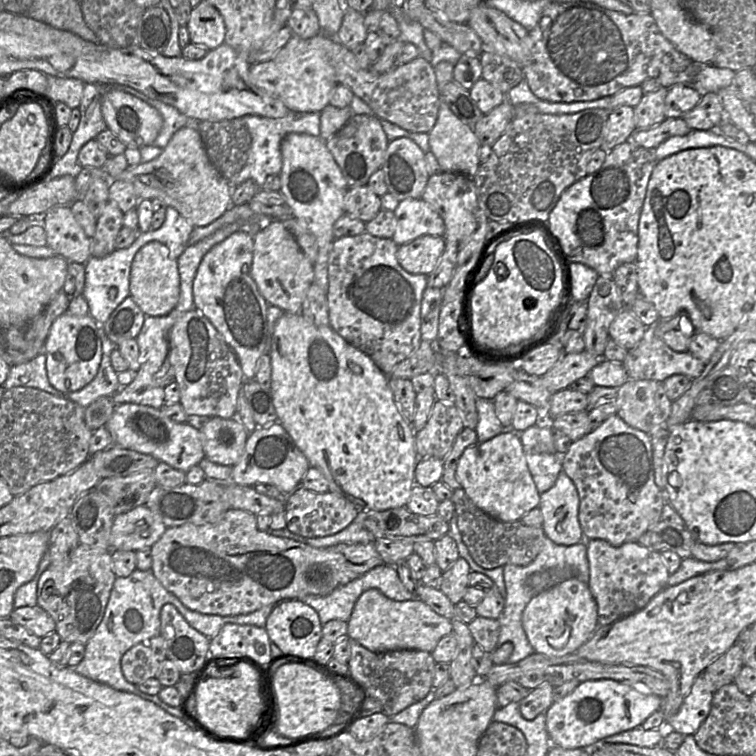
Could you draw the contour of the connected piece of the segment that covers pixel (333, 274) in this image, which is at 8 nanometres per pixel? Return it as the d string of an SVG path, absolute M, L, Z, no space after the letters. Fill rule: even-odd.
M364 232L357 236L334 239L329 253L327 303L329 327L357 348L389 375L394 367L412 355L421 342L421 301L427 287L427 275L410 274L397 260L398 246L391 238L378 238Z

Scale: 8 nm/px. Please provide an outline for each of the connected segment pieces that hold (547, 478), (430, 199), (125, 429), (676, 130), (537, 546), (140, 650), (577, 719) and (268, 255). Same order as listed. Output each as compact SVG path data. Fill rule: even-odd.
M532 451L525 453L528 469L540 494L555 484L562 471L562 455Z
M440 172L430 175L421 199L432 206L443 218L445 241L458 243L476 230L475 210L478 208L478 201L472 177L454 172Z
M134 403L119 404L104 426L111 434L114 445L151 455L159 462L185 473L193 466L199 465L205 457L201 430L186 422L171 420L158 408Z
M667 117L664 121L649 129L637 129L627 142L656 149L667 139L673 136L687 135L691 131L692 129L682 118Z
M462 488L453 490L450 499L455 508L456 525L461 539L472 559L485 569L495 569L505 565L526 566L541 550L545 534L541 528L527 526L520 521L502 522L478 508Z
M156 636L127 650L121 658L121 669L127 681L138 685L155 678L165 659L168 659L166 641Z
M614 680L581 682L571 694L555 701L545 712L551 744L564 749L590 747L603 738L640 727L648 717L661 709L662 702L663 699L657 695L641 694L630 686Z
M273 220L253 235L250 276L270 306L277 307L285 313L301 314L302 303L314 281L314 269L294 236L282 225L282 222Z

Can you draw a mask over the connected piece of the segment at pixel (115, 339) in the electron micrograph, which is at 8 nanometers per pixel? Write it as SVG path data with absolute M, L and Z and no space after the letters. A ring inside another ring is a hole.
M128 296L103 323L103 330L116 346L123 340L135 339L143 326L145 317L138 305Z

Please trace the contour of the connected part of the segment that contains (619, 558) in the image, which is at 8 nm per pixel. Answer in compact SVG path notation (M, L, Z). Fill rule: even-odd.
M585 540L589 576L587 584L597 604L598 627L608 626L644 608L650 600L668 586L670 576L658 551L638 543L614 546L599 540Z

